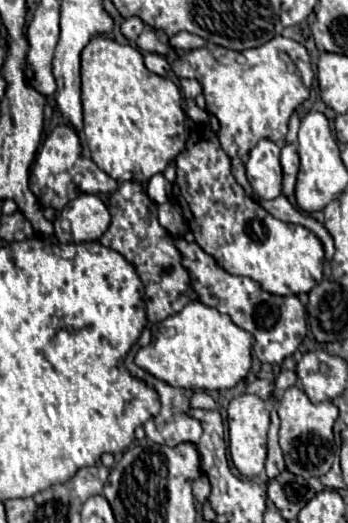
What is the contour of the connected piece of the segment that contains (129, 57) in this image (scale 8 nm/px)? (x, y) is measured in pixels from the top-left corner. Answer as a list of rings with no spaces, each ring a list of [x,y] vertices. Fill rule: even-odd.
[[[93,37],[81,53],[81,101],[83,101],[83,137],[91,159],[99,169],[117,183],[135,181],[147,183],[153,175],[163,169],[185,149],[185,113],[179,87],[167,79],[151,73],[143,65],[143,55],[131,45],[121,45],[109,37]]]

